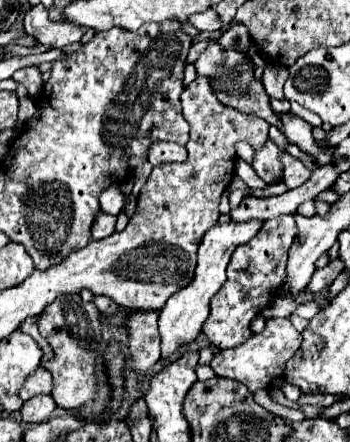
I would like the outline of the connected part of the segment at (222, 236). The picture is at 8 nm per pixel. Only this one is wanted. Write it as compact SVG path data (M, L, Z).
M248 219L242 223L230 221L224 225L216 223L214 227L210 227L204 233L202 243L198 247L198 265L196 265L194 281L190 281L190 285L186 289L182 289L174 297L170 297L170 301L166 301L164 309L158 315L158 329L160 329L160 337L162 337L162 357L168 357L170 353L174 353L182 343L190 343L192 339L196 339L204 321L210 315L210 299L216 295L216 291L226 281L226 265L228 265L234 249L240 243L250 241L260 231L262 223L264 223L262 219Z

